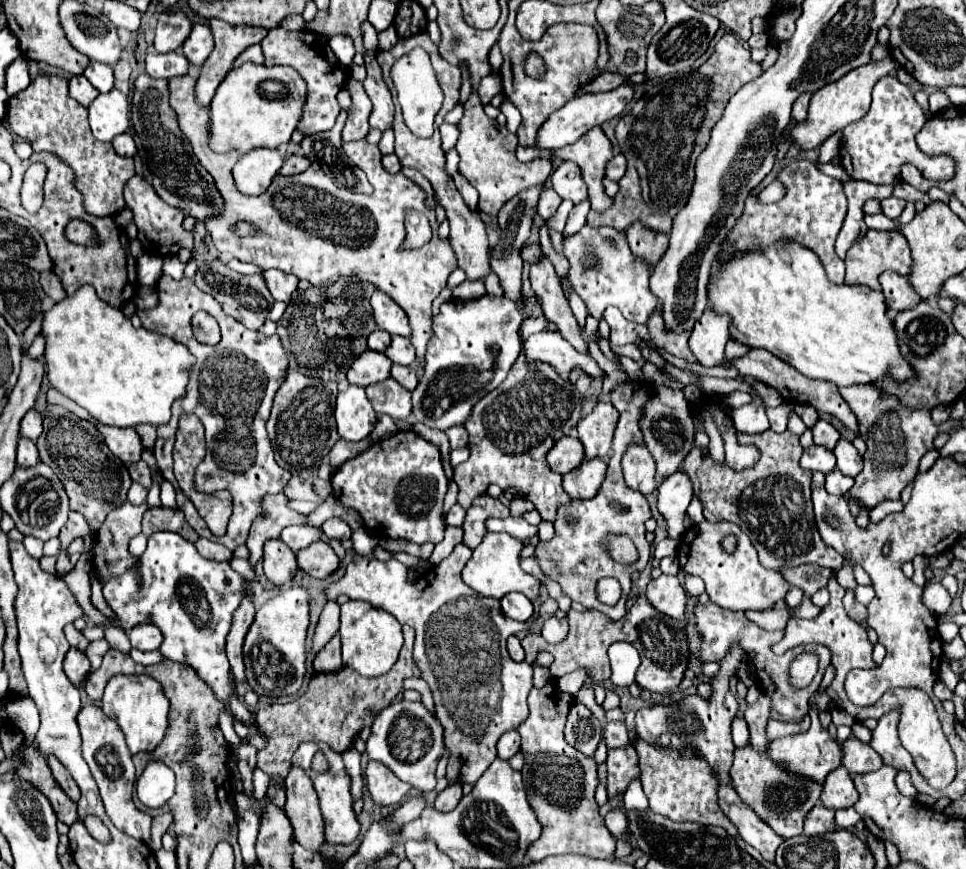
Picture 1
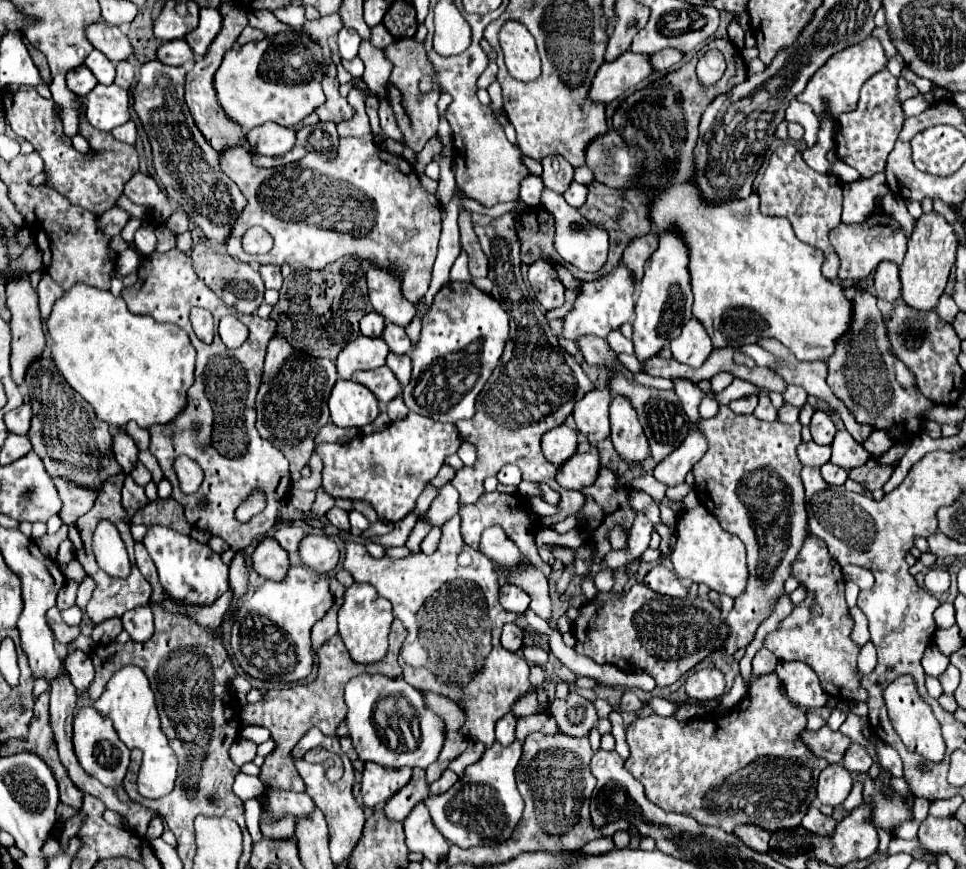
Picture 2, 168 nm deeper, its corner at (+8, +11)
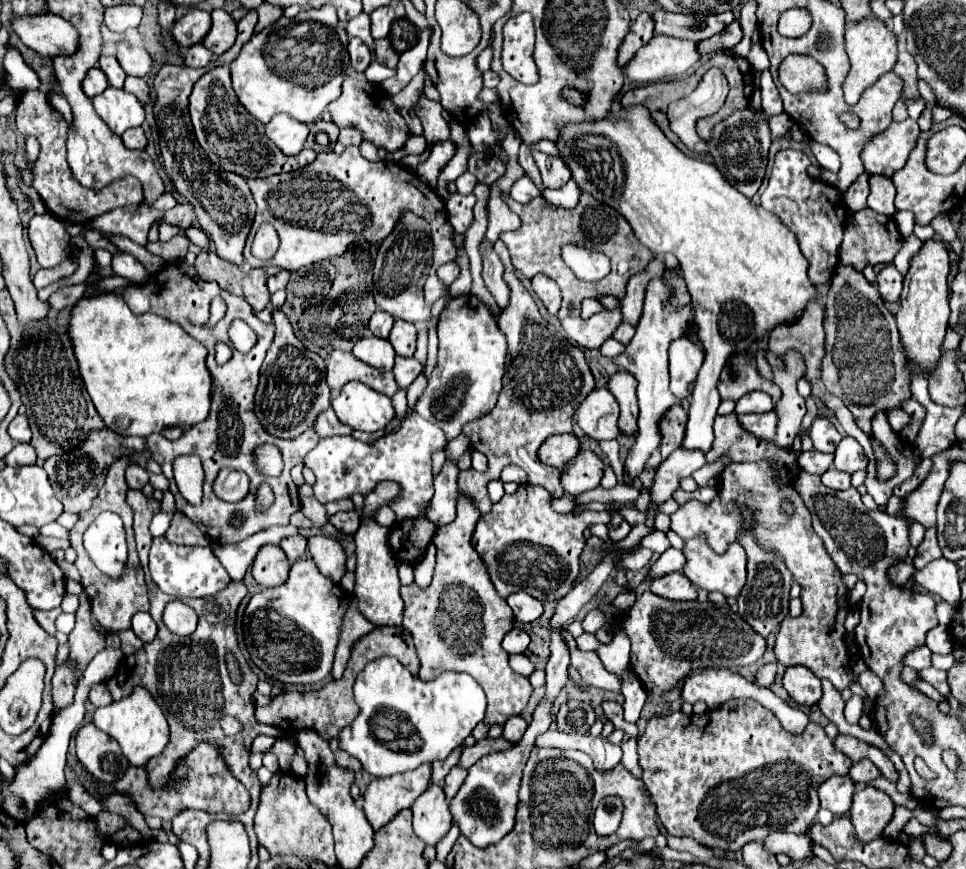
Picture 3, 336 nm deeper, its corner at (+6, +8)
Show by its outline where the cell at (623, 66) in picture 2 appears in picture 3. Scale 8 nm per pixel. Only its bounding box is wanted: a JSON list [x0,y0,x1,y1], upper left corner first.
[624,35,698,83]

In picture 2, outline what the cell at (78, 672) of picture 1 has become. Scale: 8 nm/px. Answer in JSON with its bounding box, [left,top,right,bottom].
[64,650,94,692]

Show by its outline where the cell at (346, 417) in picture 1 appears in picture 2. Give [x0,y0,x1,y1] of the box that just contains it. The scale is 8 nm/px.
[328,378,380,428]

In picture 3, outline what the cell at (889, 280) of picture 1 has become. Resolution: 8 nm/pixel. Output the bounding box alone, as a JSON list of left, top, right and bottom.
[878,265,902,303]

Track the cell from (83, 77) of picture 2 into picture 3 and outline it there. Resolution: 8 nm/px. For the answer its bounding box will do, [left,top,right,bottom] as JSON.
[82,67,108,97]

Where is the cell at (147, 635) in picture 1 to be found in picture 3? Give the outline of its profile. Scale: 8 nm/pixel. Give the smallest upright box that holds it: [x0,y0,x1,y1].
[132,613,156,643]

